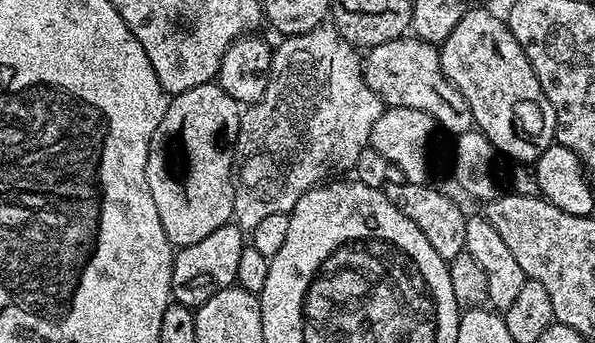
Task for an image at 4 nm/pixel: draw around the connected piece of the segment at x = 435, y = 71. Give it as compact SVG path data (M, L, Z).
M403 36L388 40L388 44L369 47L364 58L366 83L379 94L386 106L420 108L428 112L439 127L451 130L457 136L468 132L474 126L474 117L468 102L456 87L447 80L442 71L442 55L439 47L421 38Z

